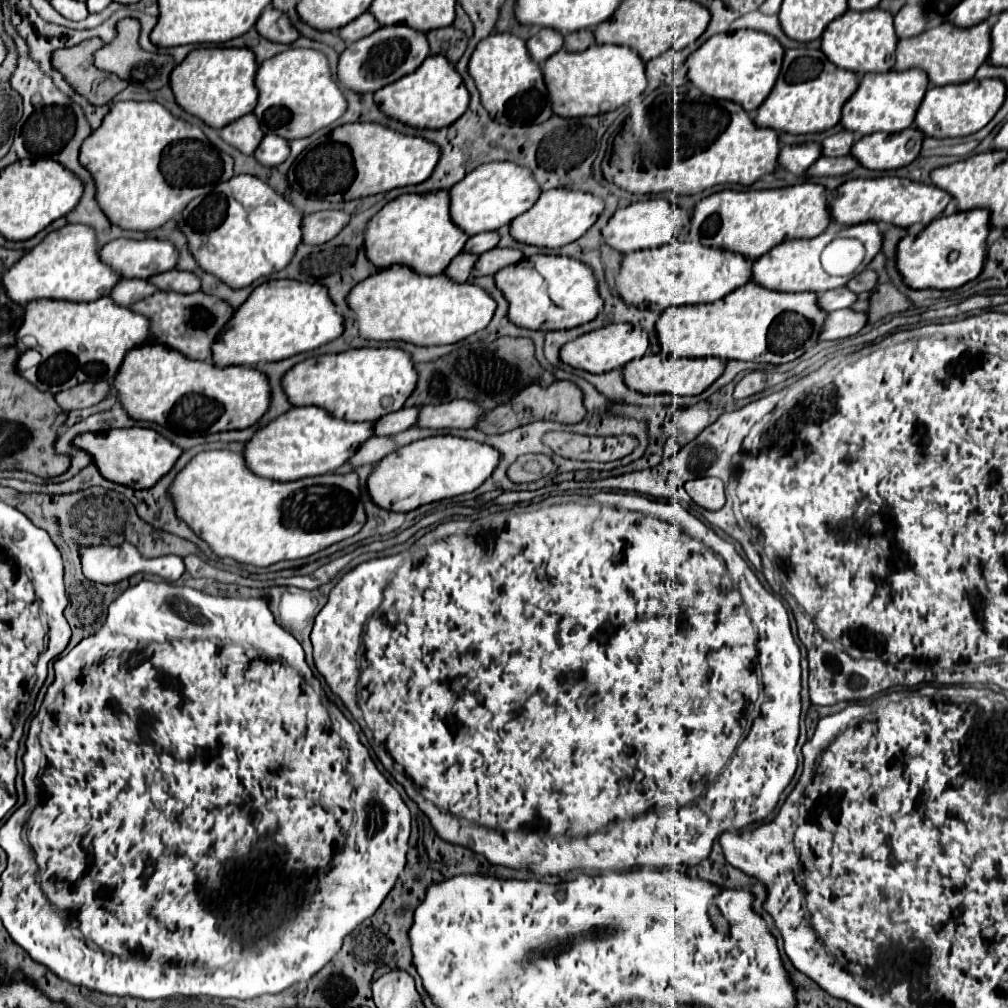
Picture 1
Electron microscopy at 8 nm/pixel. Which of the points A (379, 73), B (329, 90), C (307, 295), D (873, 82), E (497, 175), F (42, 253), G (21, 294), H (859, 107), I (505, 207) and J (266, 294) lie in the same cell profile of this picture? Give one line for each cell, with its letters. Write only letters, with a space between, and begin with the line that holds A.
A
B
C J
D H
E I
F G

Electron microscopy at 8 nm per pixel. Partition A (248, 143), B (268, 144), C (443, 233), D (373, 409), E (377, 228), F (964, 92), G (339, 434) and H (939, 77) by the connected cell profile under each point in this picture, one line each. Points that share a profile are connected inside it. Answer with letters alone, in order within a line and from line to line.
A
B
C E
D
F
G
H

